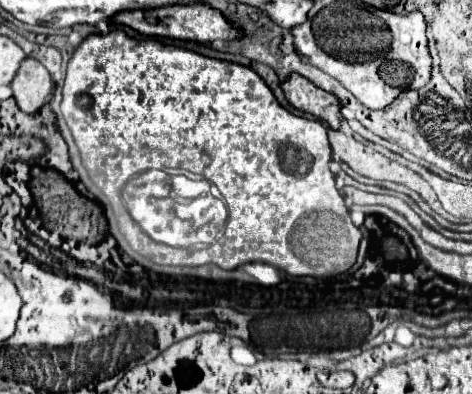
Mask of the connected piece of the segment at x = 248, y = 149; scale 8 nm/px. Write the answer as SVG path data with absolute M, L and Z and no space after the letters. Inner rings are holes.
M114 30L114 32L108 32L108 36L98 36L98 34L92 34L92 36L88 36L78 48L76 48L76 52L72 54L72 58L70 58L70 62L68 62L68 72L66 72L66 82L64 82L64 98L62 98L62 114L64 114L64 118L66 118L66 122L68 122L68 126L70 126L70 130L72 130L72 136L74 136L74 142L76 142L76 146L78 146L78 150L80 150L80 156L82 156L82 164L84 164L84 168L88 170L88 176L90 176L90 180L108 196L108 200L110 200L110 204L112 204L112 208L114 208L114 214L116 214L116 220L118 220L118 228L120 228L120 232L124 234L124 238L126 238L126 242L138 252L138 254L142 254L142 256L146 256L146 258L150 258L152 262L156 262L156 264L164 264L164 266L204 266L204 264L216 264L216 266L220 266L222 270L236 270L238 266L242 266L242 264L248 264L248 262L264 262L264 264L272 264L272 266L276 266L278 270L284 270L284 272L288 272L290 276L306 276L306 274L318 274L318 270L310 270L310 266L306 266L306 262L302 262L302 258L298 258L298 254L294 254L294 250L290 250L290 230L294 230L294 222L298 222L298 218L302 218L302 214L310 214L310 210L330 210L330 214L338 214L338 218L342 218L342 222L346 222L346 226L350 226L350 234L354 234L354 238L362 238L362 232L354 226L354 222L350 220L350 214L348 214L348 208L346 208L346 204L344 204L344 198L340 196L340 192L338 192L338 188L336 188L336 180L334 180L334 174L332 174L332 170L330 170L330 160L332 160L332 150L330 150L330 142L328 142L328 132L326 132L326 126L320 122L320 120L308 120L308 118L302 118L302 116L296 116L296 114L292 114L292 112L288 112L286 108L282 108L280 106L280 102L276 100L276 96L272 94L272 90L266 86L266 82L252 70L252 68L246 68L246 66L240 66L240 64L232 64L232 62L222 62L222 60L214 60L214 58L206 58L206 56L202 56L202 54L196 54L196 52L192 52L192 50L184 50L184 48L176 48L176 46L164 46L162 42L158 42L158 40L136 40L136 38L130 38L130 36L126 36L122 30ZM162 168L180 168L180 170L184 170L182 174L166 174ZM172 176L186 176L186 178L190 178L190 180L200 180L200 178L204 178L204 180L208 180L208 184L210 184L210 188L208 188L208 194L202 194L200 198L194 198L194 200L186 200L186 198L180 198L178 194L174 194L172 192L172 188L170 188L170 178ZM124 186L124 190L122 190L122 198L124 198L124 202L126 202L126 210L128 210L128 214L130 214L130 218L140 226L140 230L148 236L144 236L140 230L138 230L138 226L134 226L134 222L130 222L130 218L128 218L128 214L126 214L126 210L122 210L122 198L120 198L120 188Z

